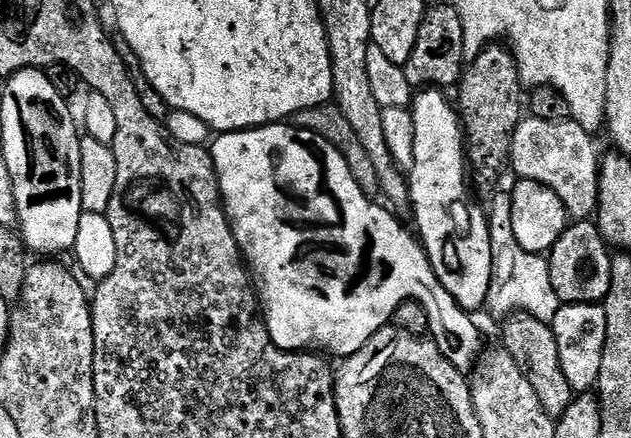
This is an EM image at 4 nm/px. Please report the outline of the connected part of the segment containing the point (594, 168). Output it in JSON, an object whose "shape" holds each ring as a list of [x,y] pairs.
{"shape":[[[531,116],[525,117],[520,126],[514,132],[512,141],[511,173],[516,173],[517,179],[525,178],[534,180],[546,188],[553,190],[562,200],[562,204],[568,209],[569,219],[588,220],[597,213],[599,202],[599,180],[601,155],[596,154],[596,146],[592,143],[593,135],[584,130],[577,122],[551,122],[550,120],[538,120]]]}

